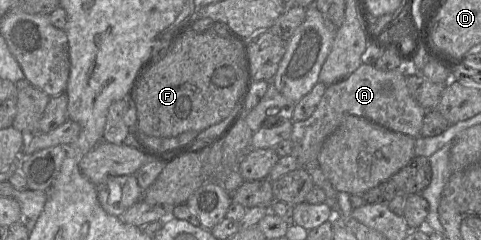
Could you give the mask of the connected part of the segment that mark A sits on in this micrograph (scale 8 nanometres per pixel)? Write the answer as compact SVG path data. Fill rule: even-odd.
M362 63L347 78L328 85L312 115L302 121L295 121L290 140L293 143L292 155L297 159L299 168L305 169L312 177L314 186L321 188L327 196L327 203L336 210L338 191L324 175L318 163L318 156L325 140L341 125L348 116L364 117L378 125L395 132L420 136L426 110L410 95L405 66L402 69L379 70L374 65Z

